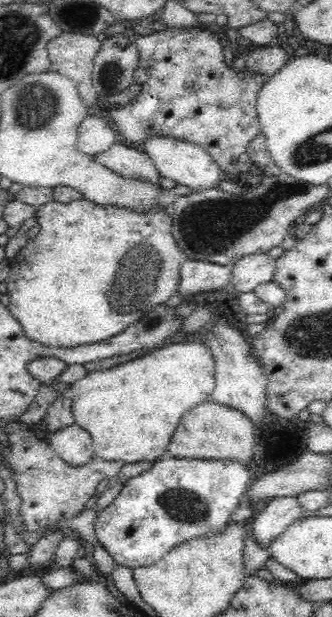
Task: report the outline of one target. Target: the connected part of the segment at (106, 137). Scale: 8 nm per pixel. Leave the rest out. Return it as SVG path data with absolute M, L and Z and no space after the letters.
M89 115L78 127L76 148L91 158L117 141L120 141L119 133L105 115Z

